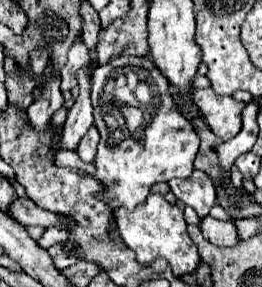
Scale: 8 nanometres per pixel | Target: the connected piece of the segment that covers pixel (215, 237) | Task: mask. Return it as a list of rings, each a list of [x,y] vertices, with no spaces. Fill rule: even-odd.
[[[207,216],[201,220],[199,228],[201,228],[201,234],[215,246],[237,246],[241,242],[233,222],[225,222],[225,220]]]

